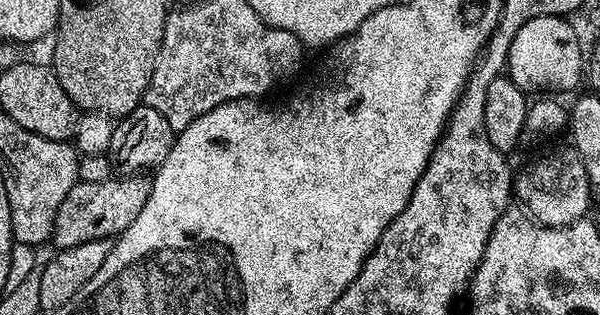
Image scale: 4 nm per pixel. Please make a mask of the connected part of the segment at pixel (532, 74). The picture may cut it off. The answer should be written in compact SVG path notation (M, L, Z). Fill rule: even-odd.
M537 17L528 19L512 47L508 47L505 76L516 83L527 95L562 95L584 81L584 49L578 42L578 33L566 17Z

